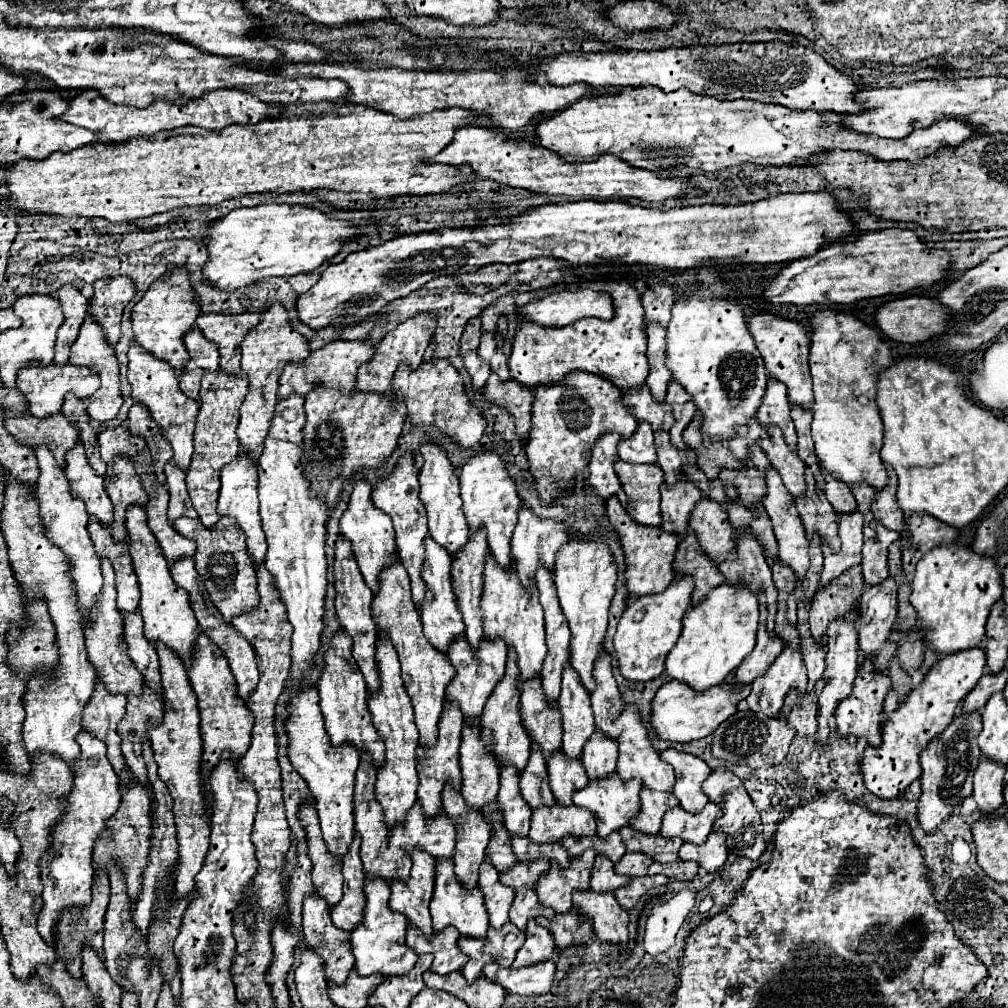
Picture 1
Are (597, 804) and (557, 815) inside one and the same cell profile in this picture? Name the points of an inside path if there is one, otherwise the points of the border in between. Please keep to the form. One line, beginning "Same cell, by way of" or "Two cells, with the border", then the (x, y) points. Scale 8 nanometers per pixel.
Two cells, with the border (573, 803), (577, 807), (585, 808), (586, 810), (589, 810), (592, 813), (592, 816), (594, 816), (596, 821), (597, 835)

